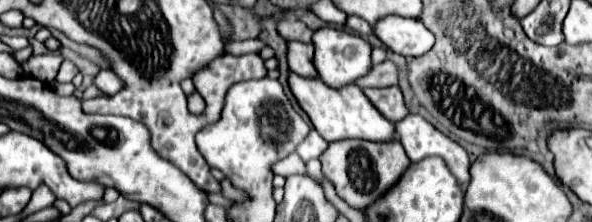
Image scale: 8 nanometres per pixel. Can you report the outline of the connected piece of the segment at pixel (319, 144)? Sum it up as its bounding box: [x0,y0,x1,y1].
[295,128,329,162]

